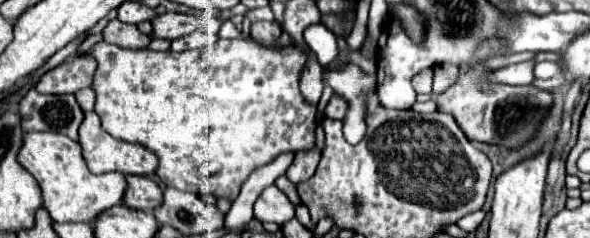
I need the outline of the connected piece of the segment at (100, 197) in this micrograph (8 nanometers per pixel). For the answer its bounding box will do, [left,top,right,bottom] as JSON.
[17,132,127,222]

